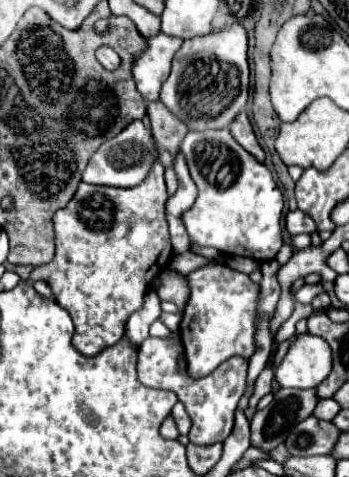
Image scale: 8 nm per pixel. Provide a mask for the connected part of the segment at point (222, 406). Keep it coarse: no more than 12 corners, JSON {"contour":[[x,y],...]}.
{"contour":[[146,338],[138,378],[174,390],[192,418],[192,444],[224,442],[246,388],[234,356],[194,380],[178,370],[184,348]]}

